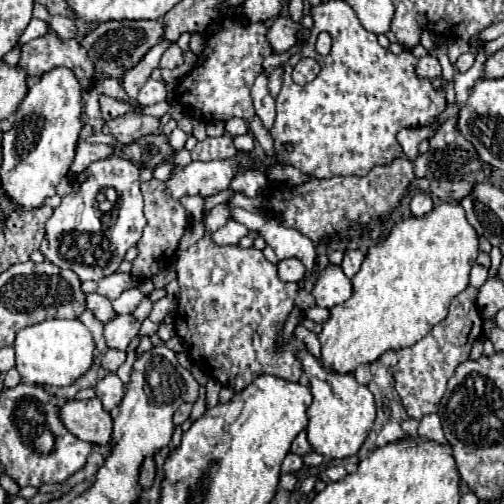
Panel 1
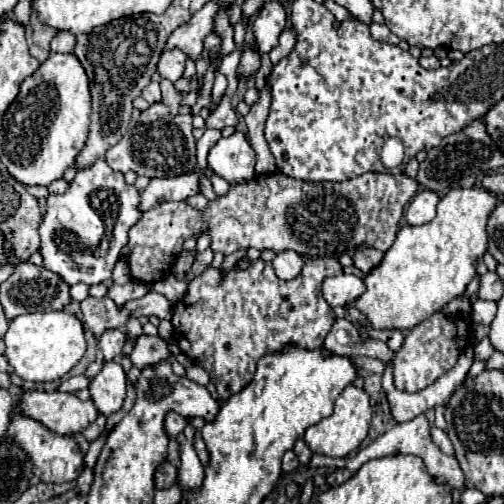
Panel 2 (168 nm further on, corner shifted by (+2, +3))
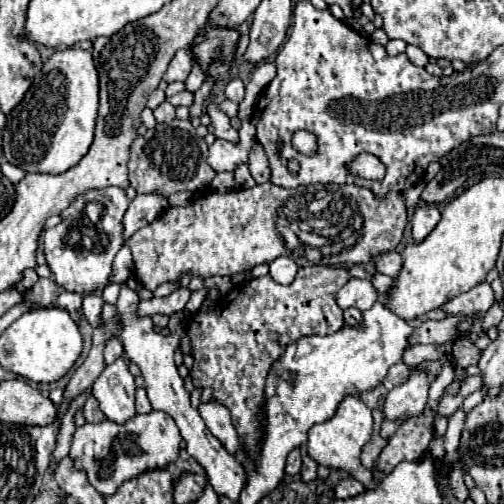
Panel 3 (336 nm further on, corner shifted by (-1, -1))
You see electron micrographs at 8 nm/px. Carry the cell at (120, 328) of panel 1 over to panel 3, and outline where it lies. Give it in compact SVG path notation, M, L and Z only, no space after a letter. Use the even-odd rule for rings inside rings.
M115 337L115 339L109 339L107 345L105 345L105 363L113 363L115 359L119 359L123 355L123 345L121 341Z

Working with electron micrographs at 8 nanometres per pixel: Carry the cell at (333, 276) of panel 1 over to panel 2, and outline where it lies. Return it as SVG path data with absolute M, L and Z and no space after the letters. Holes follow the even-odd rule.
M342 273L336 277L328 277L324 279L324 285L322 285L322 295L330 307L352 303L364 291L366 291L364 281L354 273Z

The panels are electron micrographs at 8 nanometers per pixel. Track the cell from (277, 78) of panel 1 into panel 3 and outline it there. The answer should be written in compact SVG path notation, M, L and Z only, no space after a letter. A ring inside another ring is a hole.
M255 143L249 151L249 169L251 169L251 175L257 183L265 183L269 181L271 177L271 171L269 171L269 161L267 161L267 155L263 151L263 147L259 143Z

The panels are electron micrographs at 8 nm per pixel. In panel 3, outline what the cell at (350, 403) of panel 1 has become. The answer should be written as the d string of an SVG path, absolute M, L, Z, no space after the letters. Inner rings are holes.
M345 397L337 409L337 413L319 423L313 425L309 429L309 441L307 441L307 453L311 455L311 459L315 459L319 465L325 467L333 467L333 469L341 469L347 471L353 479L357 479L359 483L363 483L367 489L375 489L377 481L375 477L371 477L371 473L361 465L359 455L363 445L369 441L371 437L371 429L373 429L373 417L371 417L371 409L359 399L359 397Z

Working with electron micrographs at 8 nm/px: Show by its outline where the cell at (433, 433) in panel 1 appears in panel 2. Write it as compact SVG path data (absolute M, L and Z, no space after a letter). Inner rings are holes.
M432 427L432 441L434 441L434 445L438 445L446 455L454 455L454 449L452 449L452 443L450 443L450 439L448 439L448 435L442 431L442 429L438 429L438 427Z

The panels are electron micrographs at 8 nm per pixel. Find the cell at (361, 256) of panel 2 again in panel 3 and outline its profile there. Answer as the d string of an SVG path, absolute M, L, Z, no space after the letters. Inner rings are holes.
M389 251L389 253L383 253L375 259L375 267L379 273L385 273L385 275L399 275L399 267L403 267L403 259L397 251Z

